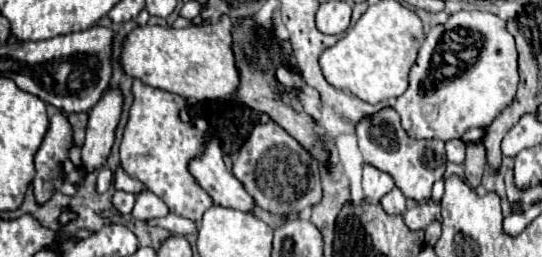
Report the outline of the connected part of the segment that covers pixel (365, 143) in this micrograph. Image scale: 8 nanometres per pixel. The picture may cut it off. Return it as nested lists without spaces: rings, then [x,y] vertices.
[[[383,107],[381,111],[363,117],[357,123],[357,139],[367,165],[373,165],[395,179],[395,185],[405,197],[415,201],[431,201],[431,187],[445,173],[445,147],[437,139],[413,139],[401,127],[399,113],[393,107]]]

